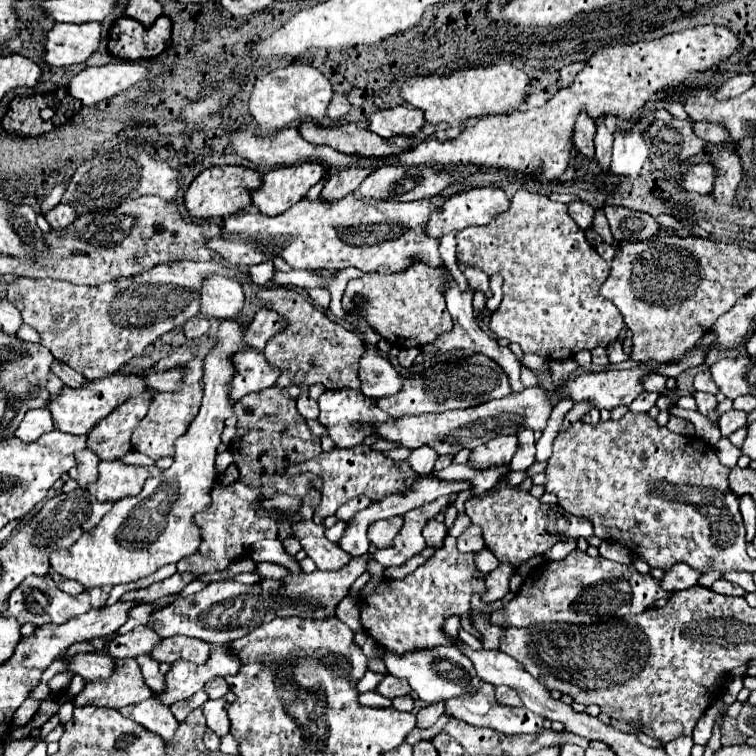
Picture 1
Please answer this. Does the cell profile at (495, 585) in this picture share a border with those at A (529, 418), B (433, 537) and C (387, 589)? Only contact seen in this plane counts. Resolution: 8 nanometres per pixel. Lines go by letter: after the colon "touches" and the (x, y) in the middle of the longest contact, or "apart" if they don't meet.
A: apart
B: apart
C: touches (485, 585)

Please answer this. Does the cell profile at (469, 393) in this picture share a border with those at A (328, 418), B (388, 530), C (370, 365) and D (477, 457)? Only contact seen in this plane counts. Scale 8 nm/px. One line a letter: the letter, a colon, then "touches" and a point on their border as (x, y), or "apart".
A: touches (384, 410)
B: apart
C: touches (393, 394)
D: apart

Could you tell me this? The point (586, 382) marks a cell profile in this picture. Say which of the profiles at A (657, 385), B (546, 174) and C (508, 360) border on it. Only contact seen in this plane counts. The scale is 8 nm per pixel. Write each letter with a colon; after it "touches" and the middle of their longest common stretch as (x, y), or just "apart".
A: touches (643, 378)
B: apart
C: apart

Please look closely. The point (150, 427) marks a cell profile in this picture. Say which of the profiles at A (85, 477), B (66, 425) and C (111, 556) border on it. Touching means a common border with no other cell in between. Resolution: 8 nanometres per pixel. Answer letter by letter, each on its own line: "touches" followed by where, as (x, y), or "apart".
A: apart
B: touches (175, 390)
C: touches (191, 420)

